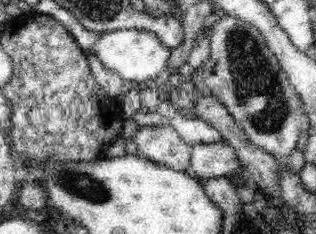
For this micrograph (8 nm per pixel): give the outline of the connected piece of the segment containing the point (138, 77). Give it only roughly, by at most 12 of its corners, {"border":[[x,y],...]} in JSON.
{"border":[[151,31],[103,33],[92,51],[122,80],[165,71],[172,51]]}

